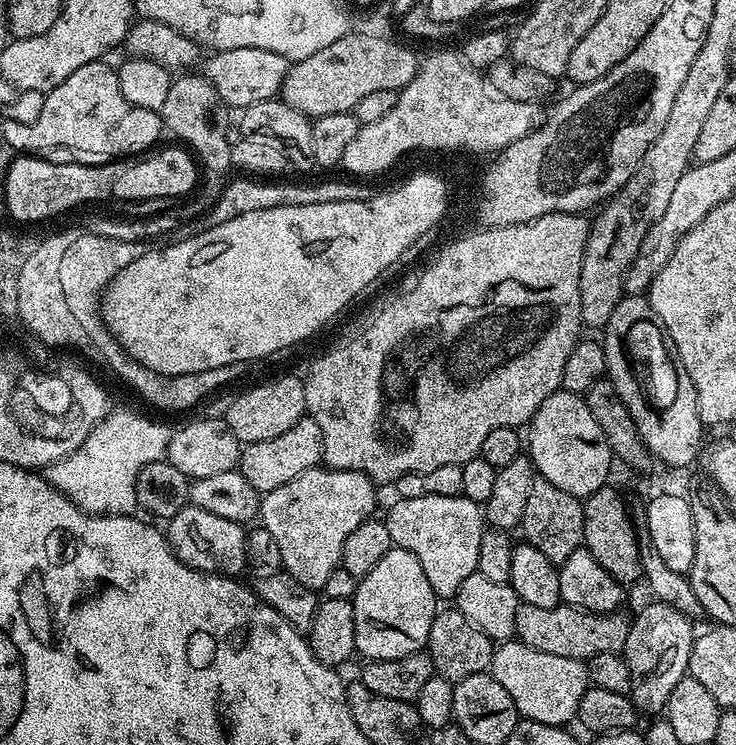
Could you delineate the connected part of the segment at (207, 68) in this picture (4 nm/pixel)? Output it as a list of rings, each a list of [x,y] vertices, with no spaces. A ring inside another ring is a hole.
[[[225,48],[213,51],[210,56],[209,60],[207,57],[203,61],[202,75],[213,84],[218,98],[229,109],[243,110],[246,106],[254,106],[254,102],[274,100],[281,95],[283,80],[290,67],[289,60],[282,54],[257,48]]]

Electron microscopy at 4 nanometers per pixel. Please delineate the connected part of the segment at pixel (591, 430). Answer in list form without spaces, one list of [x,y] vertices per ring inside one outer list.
[[[563,390],[550,394],[542,406],[533,414],[526,431],[526,452],[537,473],[543,479],[554,482],[558,490],[566,490],[566,494],[587,498],[594,490],[605,487],[609,483],[608,471],[614,465],[612,447],[606,442],[606,434],[602,434],[602,426],[594,422],[594,414],[590,414],[588,401],[583,395]]]

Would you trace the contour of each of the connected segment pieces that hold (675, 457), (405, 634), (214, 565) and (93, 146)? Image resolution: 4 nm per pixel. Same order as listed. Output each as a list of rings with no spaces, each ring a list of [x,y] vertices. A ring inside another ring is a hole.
[[[625,294],[620,297],[618,306],[614,306],[610,318],[602,329],[604,370],[606,379],[614,386],[618,398],[622,398],[626,410],[630,410],[630,418],[634,418],[638,434],[653,457],[659,463],[661,460],[662,463],[669,464],[672,468],[684,468],[687,464],[695,462],[696,455],[700,452],[700,443],[704,440],[704,432],[706,432],[706,426],[698,414],[698,398],[694,390],[694,382],[690,382],[689,379],[685,380],[683,389],[679,392],[679,399],[676,399],[670,410],[666,410],[665,414],[659,417],[658,414],[654,414],[652,405],[644,397],[640,383],[636,381],[636,373],[632,370],[632,361],[629,360],[624,347],[625,329],[651,316],[652,308],[648,305],[647,295]]]
[[[392,547],[370,574],[359,577],[351,602],[356,652],[364,655],[365,661],[406,658],[427,649],[438,598],[414,554]]]
[[[189,503],[166,524],[168,545],[188,568],[199,572],[215,572],[221,576],[239,577],[248,558],[248,532],[245,525],[230,522],[230,518],[218,518],[210,510],[202,510],[197,504]]]
[[[103,59],[90,62],[86,66],[78,66],[66,82],[62,82],[43,97],[44,105],[40,113],[33,118],[32,124],[23,124],[20,120],[5,119],[5,142],[16,154],[31,154],[45,158],[128,158],[131,152],[144,154],[153,147],[152,143],[162,133],[162,121],[159,112],[142,110],[142,106],[134,106],[122,98],[122,90],[118,87],[118,74],[113,65],[104,64]]]

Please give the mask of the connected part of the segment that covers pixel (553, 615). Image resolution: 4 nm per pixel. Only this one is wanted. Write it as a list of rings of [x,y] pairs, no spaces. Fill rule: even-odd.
[[[563,602],[557,608],[550,610],[542,606],[521,604],[516,615],[515,639],[546,654],[558,654],[561,658],[574,658],[587,662],[593,660],[598,654],[623,653],[630,620],[622,613],[623,611],[620,610],[586,612],[582,608],[574,608]]]

